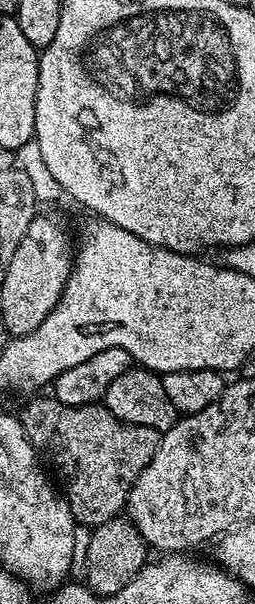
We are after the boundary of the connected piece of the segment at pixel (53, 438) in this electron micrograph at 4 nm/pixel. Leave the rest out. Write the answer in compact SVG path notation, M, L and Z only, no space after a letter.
M54 397L29 400L21 422L27 440L35 446L53 475L55 470L54 478L76 524L86 529L120 518L137 477L145 465L153 461L161 438L160 432L145 429L145 425L129 425L113 417L113 413L99 403L70 407Z

